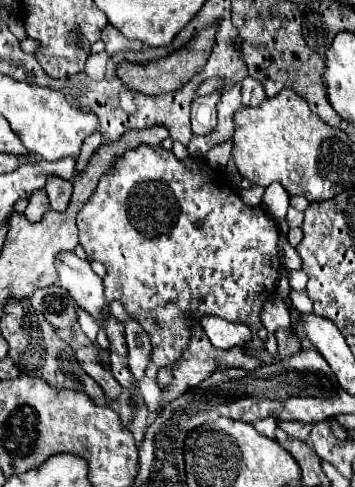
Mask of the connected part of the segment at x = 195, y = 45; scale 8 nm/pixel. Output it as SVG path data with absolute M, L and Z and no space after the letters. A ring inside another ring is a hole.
M208 27L204 31L200 31L192 43L180 51L174 51L172 55L164 57L164 59L158 59L158 61L152 61L152 63L144 63L144 65L134 65L134 63L120 63L118 67L118 77L128 83L130 89L134 91L140 91L140 93L146 93L146 95L162 95L162 93L172 93L180 87L184 87L184 83L188 83L196 73L202 71L204 67L204 61L208 59L210 55L210 49L214 45L214 35L216 35L216 29L214 27Z

